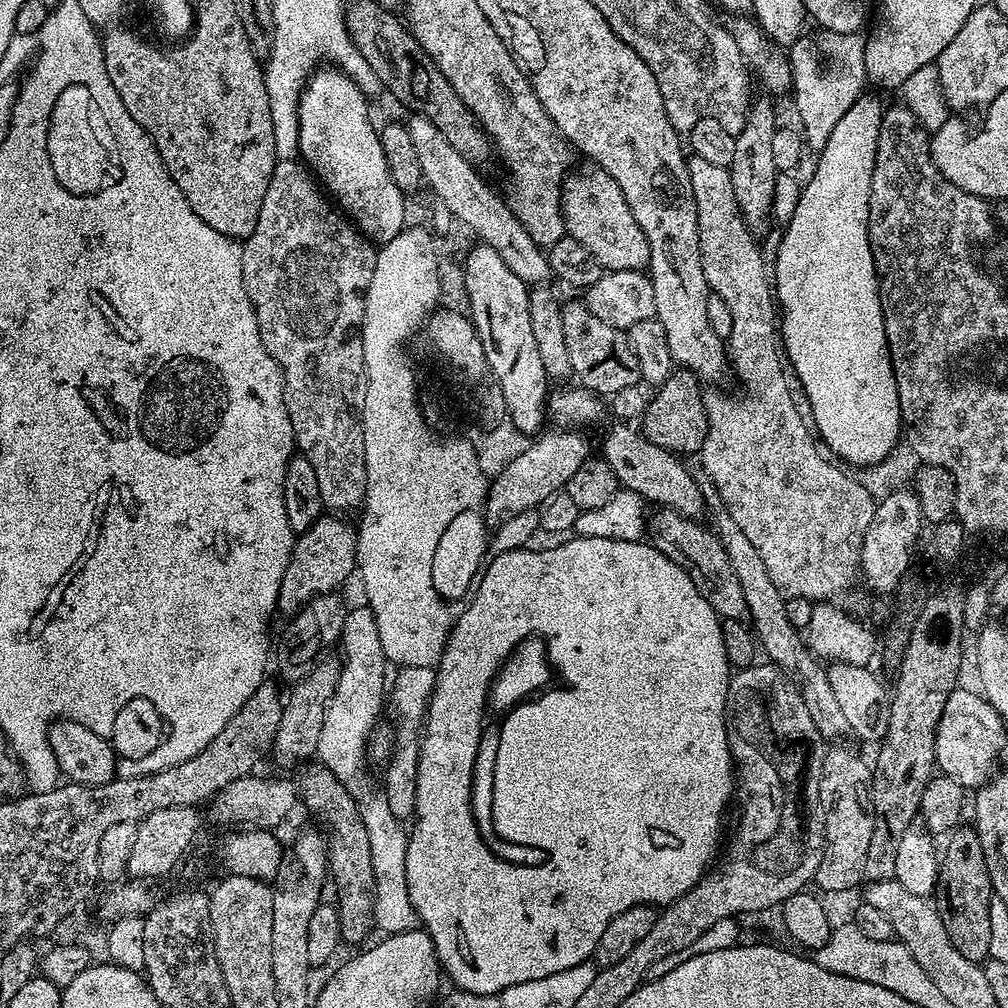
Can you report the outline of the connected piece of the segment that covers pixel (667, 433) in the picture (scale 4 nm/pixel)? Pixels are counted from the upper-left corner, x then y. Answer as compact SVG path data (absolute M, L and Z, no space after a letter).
M676 366L655 392L656 397L653 395L649 399L642 417L642 431L646 439L654 442L654 446L662 446L662 450L667 452L699 453L708 429L700 377L694 375L689 368Z

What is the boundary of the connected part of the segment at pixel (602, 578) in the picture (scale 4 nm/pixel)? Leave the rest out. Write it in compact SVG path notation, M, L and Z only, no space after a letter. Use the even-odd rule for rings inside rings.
M573 535L571 539L562 541L560 548L525 546L510 550L506 554L493 555L487 561L471 593L472 605L461 616L455 617L452 631L447 634L444 653L435 667L436 681L420 737L416 815L410 824L406 846L406 887L423 931L432 937L443 975L447 979L449 976L456 983L453 985L461 992L499 996L510 986L518 986L518 982L550 978L550 974L558 974L558 970L570 970L570 966L589 963L598 946L598 938L602 938L602 933L605 932L606 926L610 926L612 919L618 918L620 909L633 908L641 902L657 902L656 900L664 900L665 905L670 905L691 890L704 877L704 873L713 867L722 848L720 831L724 828L724 811L727 810L728 803L733 803L734 800L734 765L731 756L722 755L721 752L728 747L724 729L724 703L730 679L730 665L720 629L721 617L716 615L710 602L706 602L706 598L698 594L686 570L670 562L670 558L653 548L651 543L640 540L586 538L578 535ZM476 628L480 628L480 636L484 636L484 632L492 632L492 628L500 628L500 632L496 634L488 650L488 658L482 664L482 672L462 668L458 676L458 670L452 668L454 660L464 660L460 652L476 648ZM535 636L546 641L548 662L555 675L564 679L565 688L549 687L543 694L516 704L503 717L504 724L499 725L498 762L494 766L493 786L496 824L499 825L500 832L504 832L504 836L512 836L512 840L524 840L524 844L540 844L540 850L550 861L538 866L518 866L495 856L483 840L472 813L472 775L480 735L486 727L484 707L487 709L490 704L492 681L517 645ZM719 776L724 779L720 788L712 788L712 780L718 779ZM552 872L556 875L556 884L552 884Z

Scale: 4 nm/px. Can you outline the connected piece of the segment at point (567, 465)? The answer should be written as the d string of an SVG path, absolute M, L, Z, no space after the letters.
M544 430L501 473L491 477L482 511L487 523L499 526L509 516L536 510L574 478L578 466L590 459L588 440L580 430Z

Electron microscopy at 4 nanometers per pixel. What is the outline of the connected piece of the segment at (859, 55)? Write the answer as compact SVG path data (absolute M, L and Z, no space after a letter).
M817 31L816 41L811 44L807 38L801 38L791 45L790 51L787 53L787 58L792 64L792 86L791 91L796 92L796 112L800 115L799 127L802 129L802 139L809 149L819 150L824 147L826 138L830 138L830 130L834 130L834 126L838 122L838 118L842 118L842 114L846 114L846 110L850 110L850 106L854 106L854 102L859 100L862 93L865 91L866 77L864 75L864 41L865 37L860 32L851 32L850 34L838 34L837 32Z

